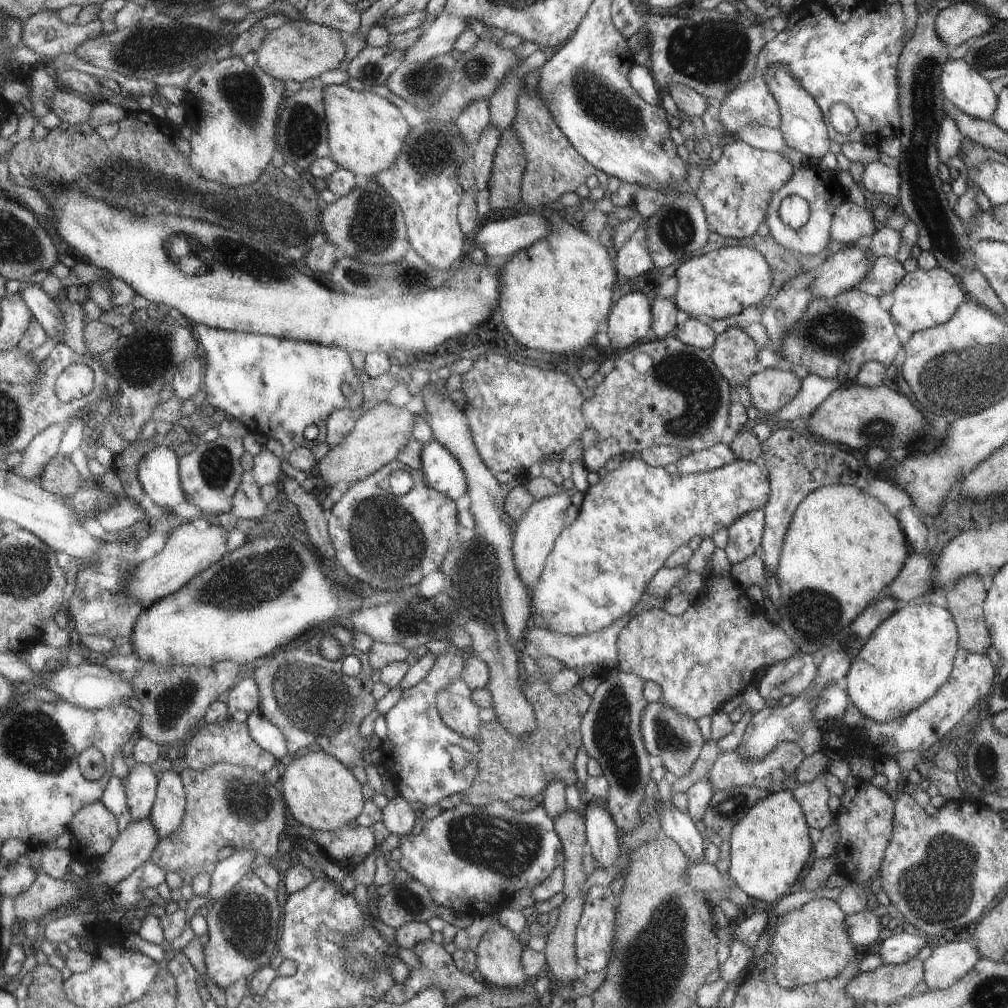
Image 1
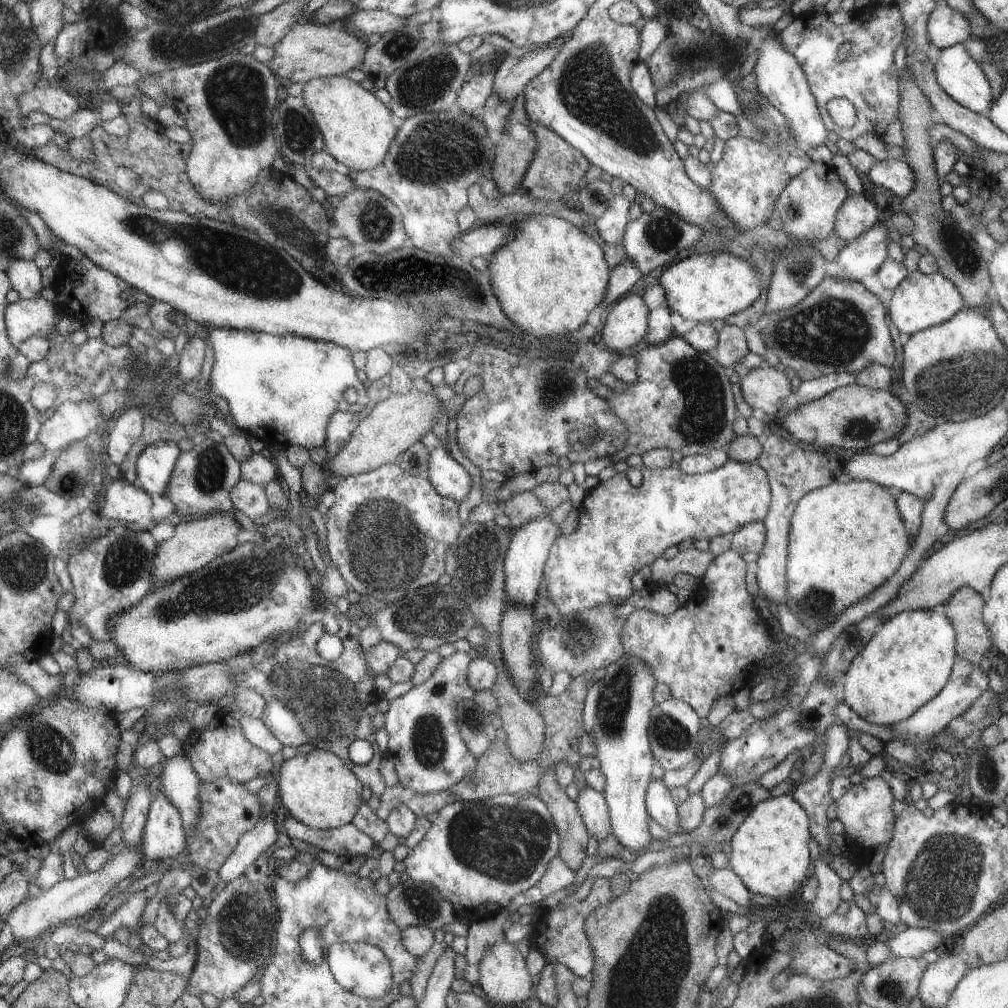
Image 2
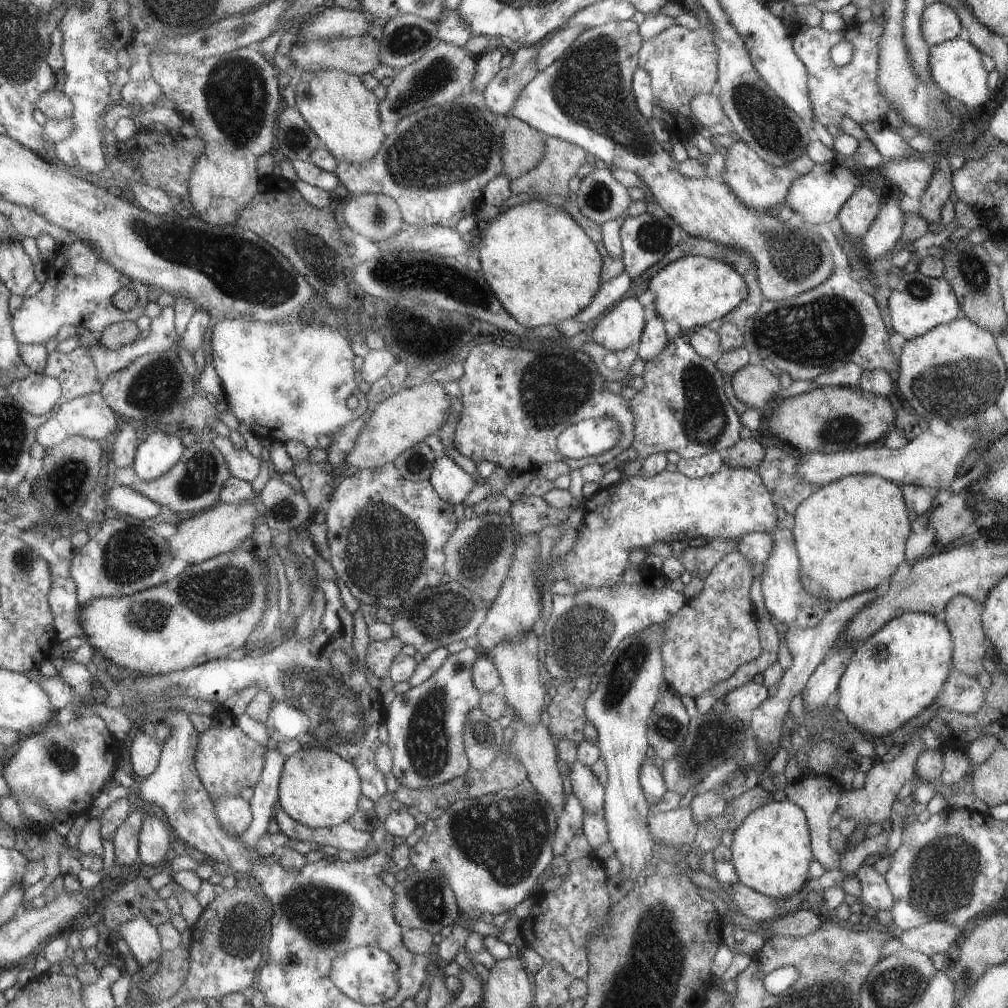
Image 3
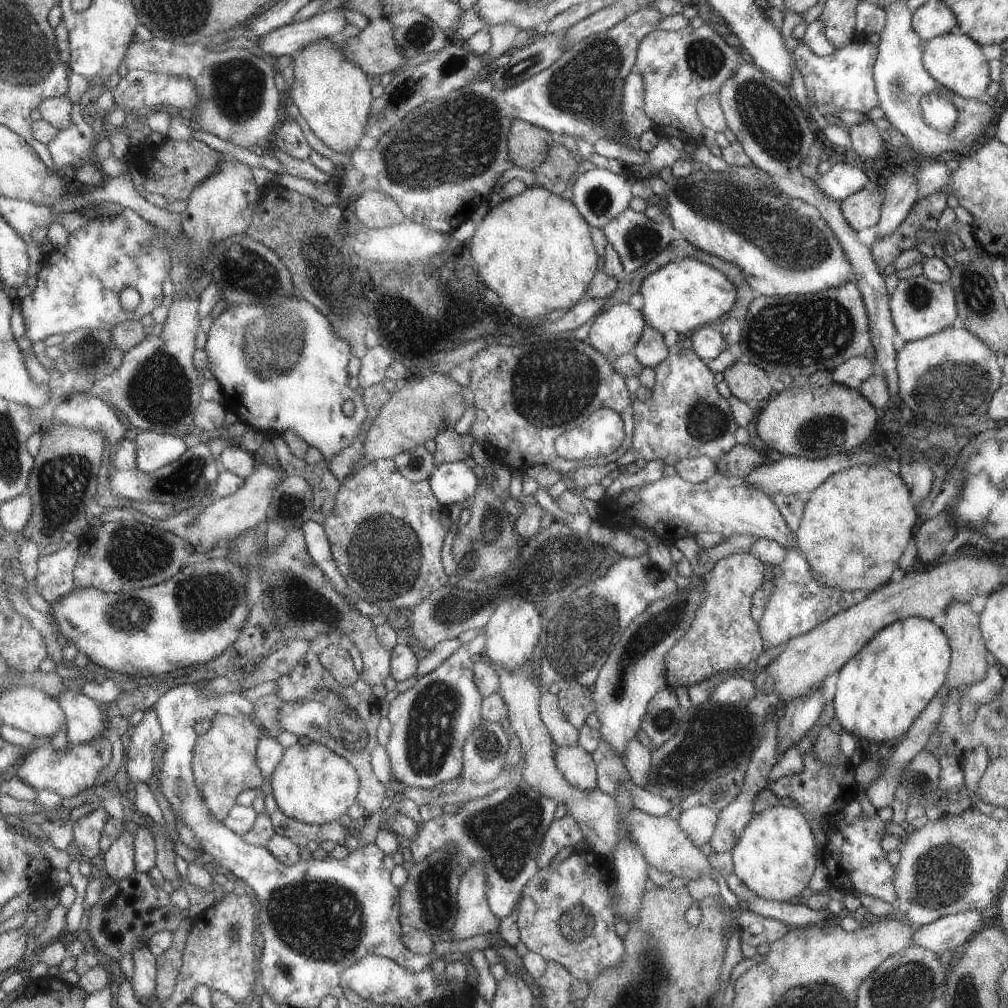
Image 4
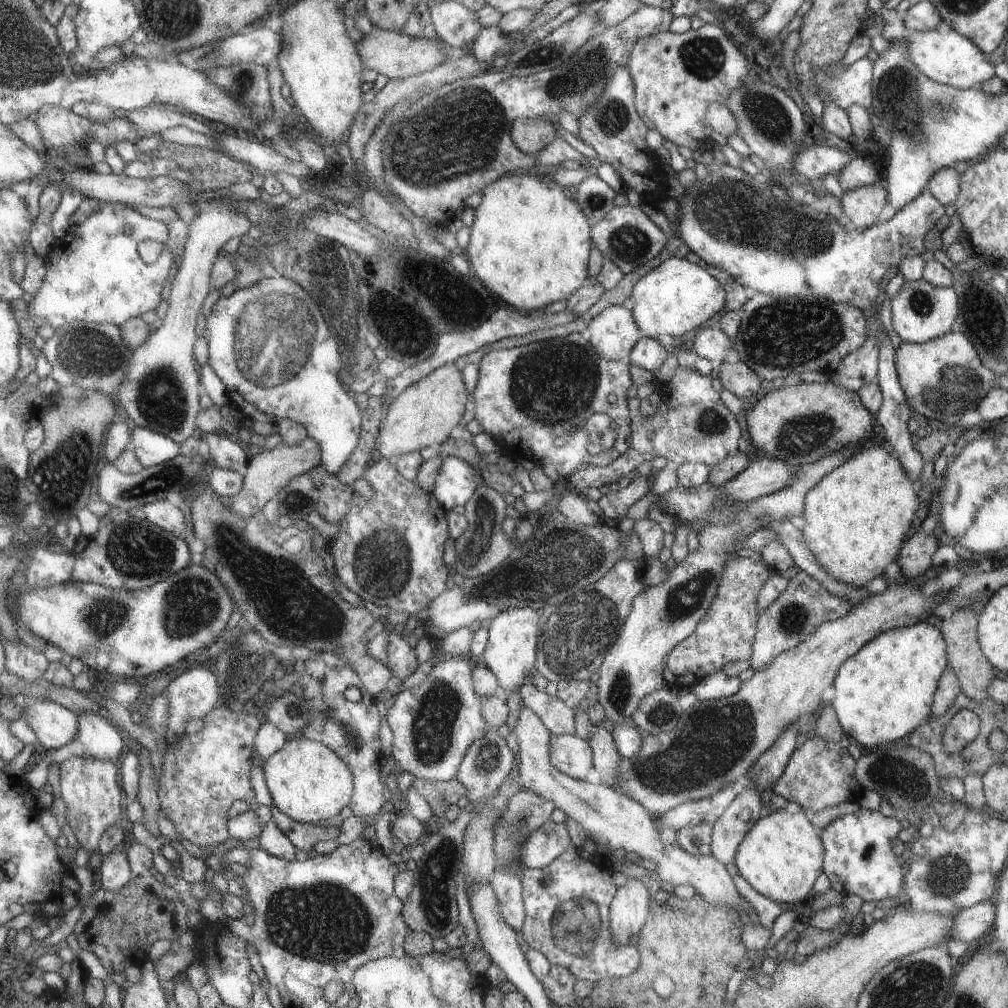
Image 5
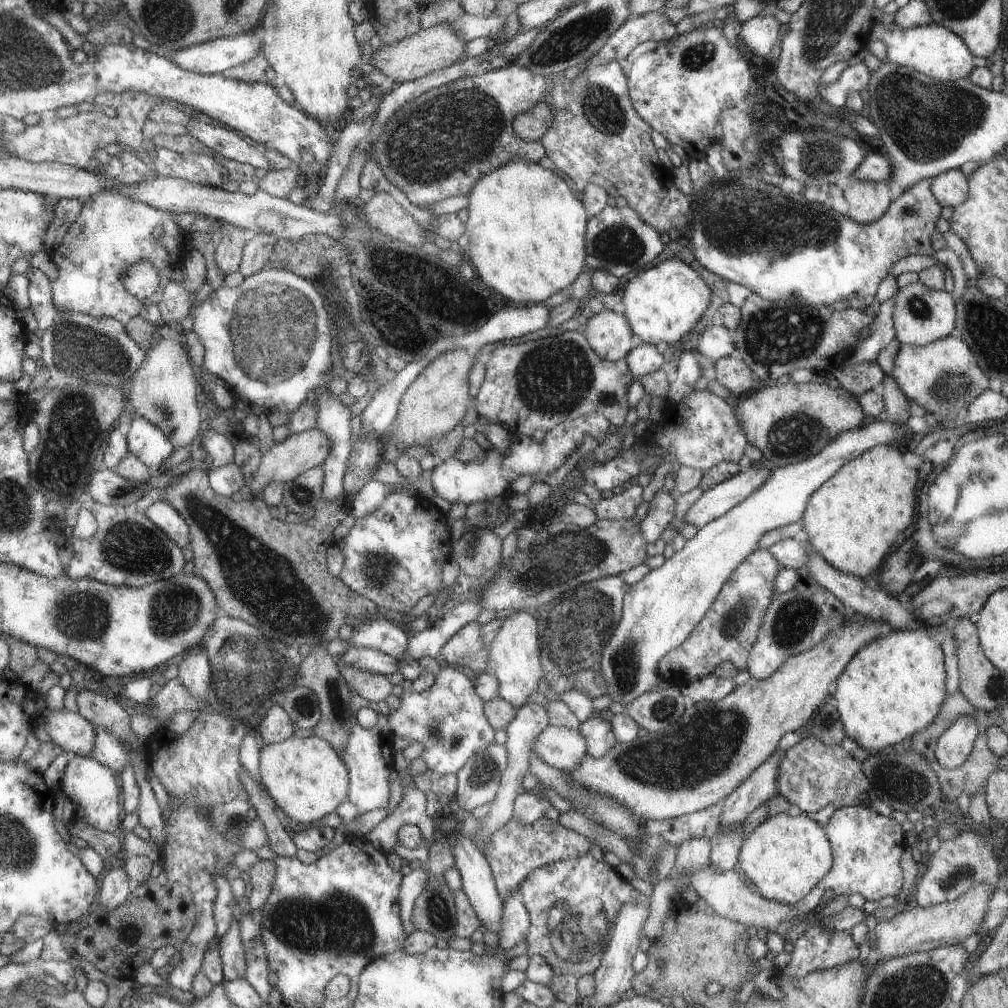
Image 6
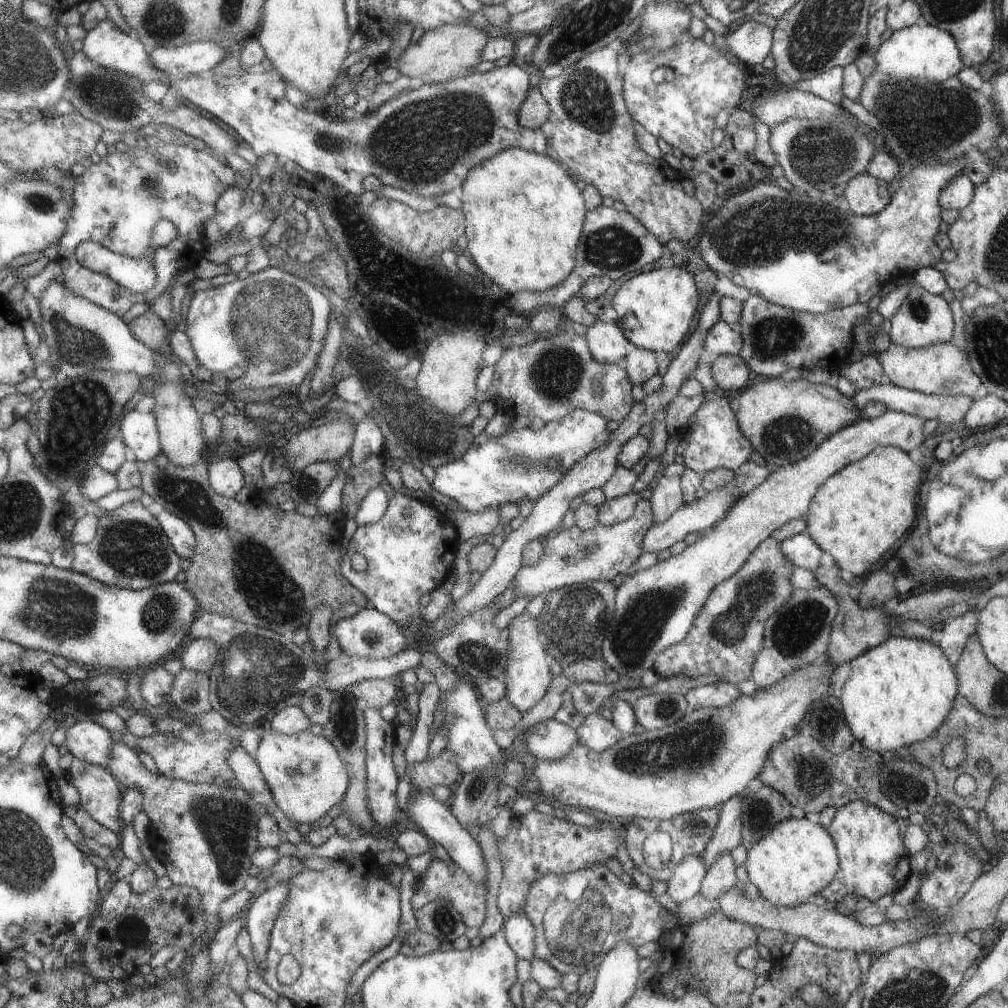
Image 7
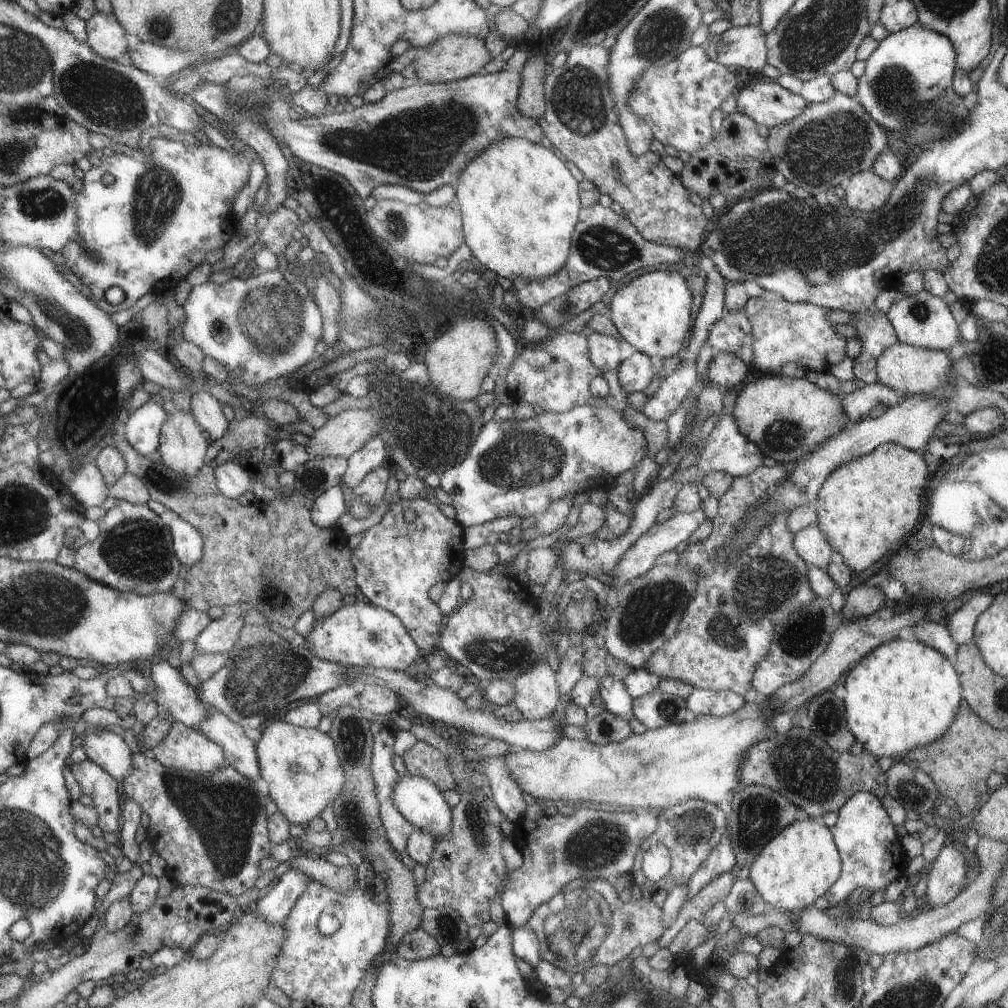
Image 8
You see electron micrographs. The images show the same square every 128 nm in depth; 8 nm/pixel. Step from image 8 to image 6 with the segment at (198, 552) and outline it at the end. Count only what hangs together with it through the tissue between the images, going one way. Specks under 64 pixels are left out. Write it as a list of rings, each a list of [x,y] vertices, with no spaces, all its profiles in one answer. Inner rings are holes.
[[[158,501],[146,512],[179,546],[186,548],[191,540],[191,527],[184,516],[169,501]]]

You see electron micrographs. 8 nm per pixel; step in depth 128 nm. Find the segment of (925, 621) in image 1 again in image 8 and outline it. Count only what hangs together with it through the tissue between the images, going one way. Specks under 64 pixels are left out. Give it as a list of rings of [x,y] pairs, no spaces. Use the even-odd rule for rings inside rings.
[[[898,636],[893,637],[890,642],[881,644],[878,648],[872,650],[870,654],[864,656],[862,660],[859,660],[854,666],[851,666],[848,673],[846,673],[846,680],[842,686],[842,691],[842,699],[847,715],[847,727],[854,735],[855,740],[862,744],[864,751],[868,751],[877,759],[888,756],[894,760],[899,760],[906,756],[912,749],[920,748],[920,746],[928,746],[932,742],[936,742],[950,728],[952,722],[954,722],[954,718],[958,714],[958,708],[960,708],[963,699],[959,676],[955,669],[953,658],[940,654],[938,650],[934,650],[934,648],[924,643],[902,640]]]

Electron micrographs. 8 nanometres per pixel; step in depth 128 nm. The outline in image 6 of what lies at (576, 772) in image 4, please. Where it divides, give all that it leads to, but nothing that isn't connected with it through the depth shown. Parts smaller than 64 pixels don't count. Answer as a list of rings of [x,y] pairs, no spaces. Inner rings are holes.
[[[549,725],[536,738],[533,750],[545,764],[570,773],[587,756],[587,743],[578,729]]]

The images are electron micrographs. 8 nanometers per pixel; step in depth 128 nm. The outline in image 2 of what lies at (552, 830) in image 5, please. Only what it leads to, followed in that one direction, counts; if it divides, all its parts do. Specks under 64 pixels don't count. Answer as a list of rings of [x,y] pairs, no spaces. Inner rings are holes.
[[[556,856],[547,867],[544,877],[533,888],[530,888],[527,892],[521,893],[520,896],[516,896],[514,900],[510,902],[510,906],[503,911],[503,914],[491,914],[488,918],[478,918],[475,922],[469,923],[469,930],[467,938],[467,951],[466,961],[468,963],[466,972],[464,972],[464,978],[471,984],[478,983],[480,973],[478,972],[478,964],[483,957],[483,953],[486,950],[486,946],[496,944],[500,940],[505,940],[503,931],[503,924],[505,919],[522,905],[541,905],[542,902],[548,898],[551,894],[558,892],[558,890],[568,887],[575,880],[575,873],[566,866],[566,864]]]

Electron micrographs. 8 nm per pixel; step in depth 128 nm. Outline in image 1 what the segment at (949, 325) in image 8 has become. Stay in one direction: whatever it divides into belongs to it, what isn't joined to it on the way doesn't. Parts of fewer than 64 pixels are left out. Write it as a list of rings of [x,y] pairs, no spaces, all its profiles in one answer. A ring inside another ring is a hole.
[[[936,266],[930,271],[918,268],[914,272],[907,273],[902,281],[898,282],[892,294],[894,304],[892,304],[889,314],[896,325],[900,325],[912,333],[946,323],[952,318],[954,312],[969,300],[968,295],[961,288],[958,278],[940,266]]]

